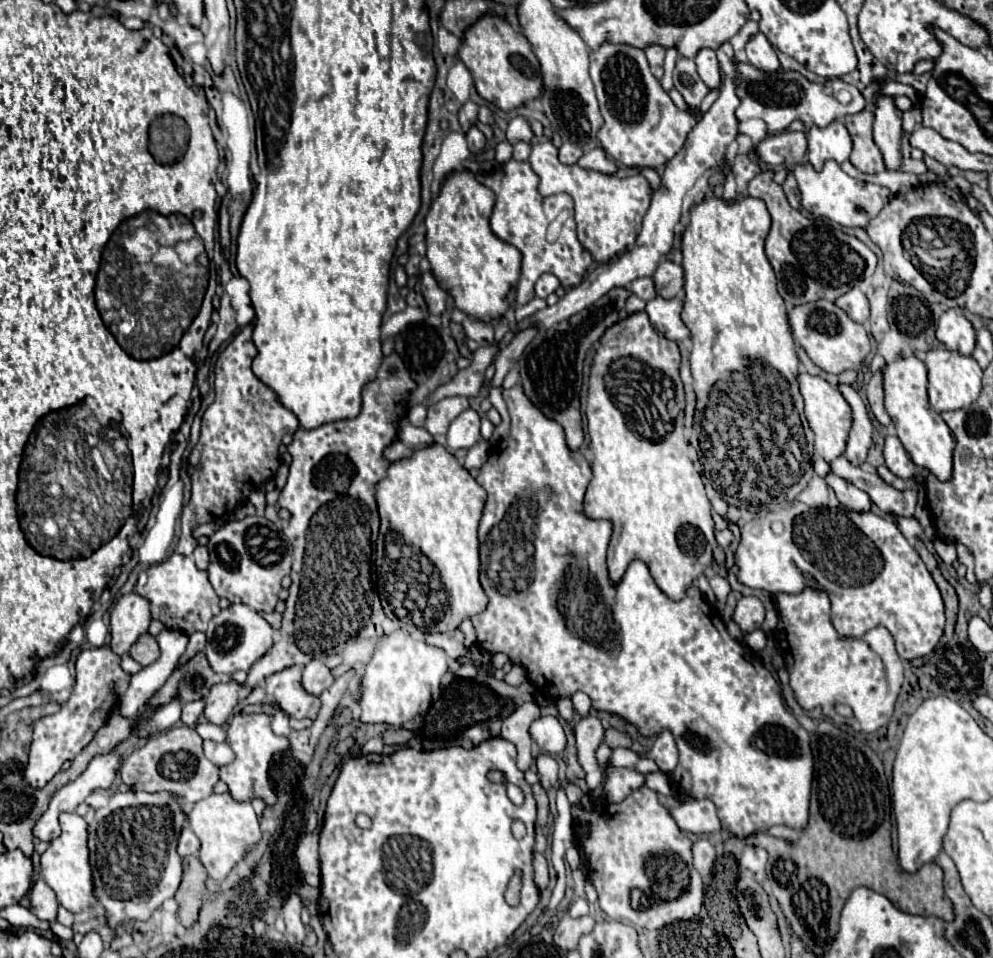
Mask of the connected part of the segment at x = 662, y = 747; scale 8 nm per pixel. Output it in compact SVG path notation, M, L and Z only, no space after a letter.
M663 731L655 739L655 743L649 751L649 757L657 763L657 767L663 773L671 773L677 767L677 747L675 747L675 739L669 731Z

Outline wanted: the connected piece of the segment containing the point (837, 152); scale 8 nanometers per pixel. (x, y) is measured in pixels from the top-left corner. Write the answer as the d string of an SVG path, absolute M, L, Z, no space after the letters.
M833 121L827 127L811 127L807 133L809 139L809 163L819 171L827 159L843 163L851 153L851 137L843 121Z

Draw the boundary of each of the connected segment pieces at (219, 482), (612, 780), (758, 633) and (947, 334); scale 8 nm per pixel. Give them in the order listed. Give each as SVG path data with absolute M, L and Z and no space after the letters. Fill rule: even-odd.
M253 325L239 329L235 339L219 355L219 361L213 369L215 401L207 407L207 411L201 419L201 437L189 455L189 471L187 473L191 479L191 499L183 507L183 513L181 513L181 537L177 543L177 553L187 555L187 557L197 547L197 541L193 539L193 529L197 525L203 525L203 523L223 517L225 513L233 511L239 503L245 503L251 491L263 489L263 485L267 481L271 481L277 473L277 467L279 467L279 451L277 449L281 445L283 435L295 433L295 429L299 429L297 417L291 411L287 411L285 407L281 407L275 393L267 385L263 385L251 371L251 361L257 355L257 349L251 341L251 331L253 331ZM199 463L203 465L203 471L191 471L191 465L195 467Z
M609 765L607 767L607 781L604 783L602 796L609 803L619 803L629 793L639 789L641 785L643 785L643 775L641 773Z
M755 629L755 631L751 631L751 633L745 637L745 643L747 643L755 653L759 653L759 651L765 647L765 633L763 633L761 629Z
M949 309L939 319L937 339L961 355L971 355L975 349L975 327L963 313Z

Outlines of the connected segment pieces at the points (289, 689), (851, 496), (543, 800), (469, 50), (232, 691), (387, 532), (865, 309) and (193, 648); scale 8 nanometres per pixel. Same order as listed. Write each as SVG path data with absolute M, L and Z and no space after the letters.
M293 665L265 679L267 703L277 705L291 717L315 719L319 711L319 697L305 693L301 687L301 667Z
M827 473L823 479L835 491L841 505L845 505L847 509L853 509L853 511L869 511L871 499L869 499L869 495L865 491L857 489L849 481L843 481L841 477L835 477L835 473Z
M535 783L533 785L533 795L535 795L535 801L537 801L537 823L545 825L547 817L549 817L549 797L547 797L547 791L539 783Z
M485 13L479 17L479 21L475 21L475 25L467 27L457 55L471 71L477 93L503 111L537 99L541 93L539 61L533 55L529 41L523 33L515 31L505 19L499 19L497 15Z
M237 681L213 685L211 693L207 697L207 707L205 707L207 721L211 721L215 725L225 725L231 711L235 709L235 705L239 701L239 691L241 691L241 685Z
M441 443L413 449L411 457L389 465L387 477L377 483L377 513L381 519L377 537L375 569L383 587L381 605L389 619L417 625L425 631L453 631L465 617L487 607L487 595L479 583L479 541L477 525L487 499L485 489Z
M853 287L849 293L841 295L835 303L857 323L865 323L869 319L869 301L867 301L865 293L861 293L857 287Z
M191 633L191 635L189 635L189 645L187 645L187 651L185 651L185 655L181 657L181 661L179 661L179 663L187 661L187 659L191 659L195 653L203 651L203 649L205 649L205 643L207 643L205 633Z

